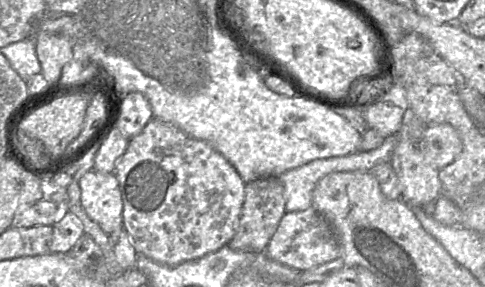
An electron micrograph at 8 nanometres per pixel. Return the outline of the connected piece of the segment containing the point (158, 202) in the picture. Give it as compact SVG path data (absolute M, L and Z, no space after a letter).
M152 118L138 135L129 140L128 147L117 161L113 174L118 180L123 202L123 228L138 254L167 266L177 266L219 250L227 245L236 233L245 199L245 183L235 168L208 142L194 139L172 124Z

